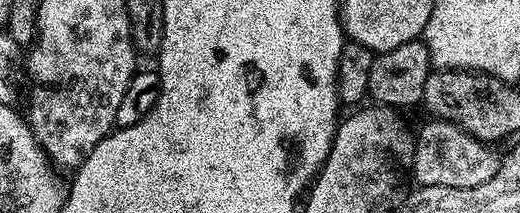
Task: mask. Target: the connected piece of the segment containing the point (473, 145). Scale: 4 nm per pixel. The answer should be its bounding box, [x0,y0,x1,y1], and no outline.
[411,118,501,189]

